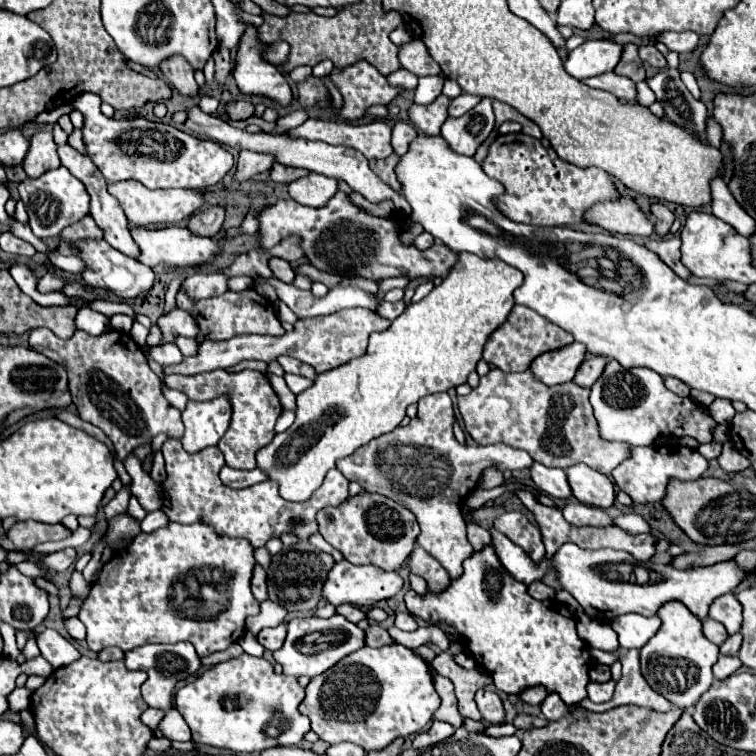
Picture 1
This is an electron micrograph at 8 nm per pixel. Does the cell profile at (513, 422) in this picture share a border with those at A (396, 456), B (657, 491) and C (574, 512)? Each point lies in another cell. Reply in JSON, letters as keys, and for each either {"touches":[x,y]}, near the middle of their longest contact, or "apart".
{"A":{"touches":[510,446]},"B":{"touches":[621,462]},"C":"apart"}

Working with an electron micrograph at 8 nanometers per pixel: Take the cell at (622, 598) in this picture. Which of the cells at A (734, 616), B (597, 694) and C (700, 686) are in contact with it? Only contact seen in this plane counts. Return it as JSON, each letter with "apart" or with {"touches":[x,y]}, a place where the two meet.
{"A":{"touches":[716,598]},"B":"apart","C":{"touches":[684,606]}}

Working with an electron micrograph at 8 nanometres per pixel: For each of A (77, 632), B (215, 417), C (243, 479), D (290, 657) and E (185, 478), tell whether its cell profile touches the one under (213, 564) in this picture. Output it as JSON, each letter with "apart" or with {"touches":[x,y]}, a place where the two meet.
{"A":{"touches":[84,626]},"B":"apart","C":"apart","D":"apart","E":{"touches":[215,530]}}

